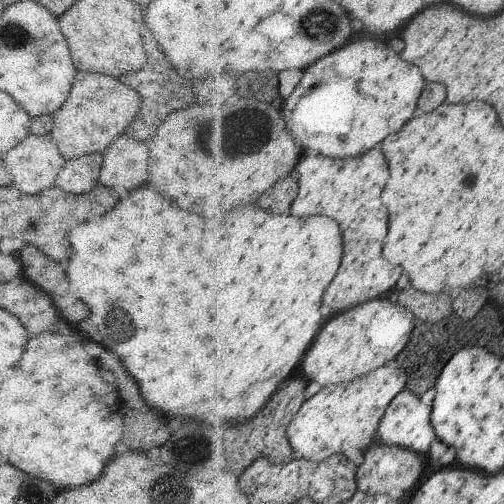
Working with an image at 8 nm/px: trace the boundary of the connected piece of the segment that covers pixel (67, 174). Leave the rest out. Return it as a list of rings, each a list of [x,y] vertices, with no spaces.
[[[99,152],[74,157],[62,166],[54,186],[77,195],[90,192],[98,183],[102,163],[103,153]]]

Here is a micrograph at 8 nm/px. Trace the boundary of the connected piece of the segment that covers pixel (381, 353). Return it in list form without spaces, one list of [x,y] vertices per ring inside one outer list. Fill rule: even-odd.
[[[394,296],[369,300],[352,310],[348,310],[348,312],[344,312],[342,316],[335,316],[330,319],[328,326],[323,328],[314,346],[308,351],[302,369],[309,380],[318,381],[324,387],[351,383],[353,380],[376,372],[379,368],[396,361],[396,358],[406,350],[408,342],[412,340],[414,328],[416,328],[414,320],[406,318],[406,310],[397,303]]]

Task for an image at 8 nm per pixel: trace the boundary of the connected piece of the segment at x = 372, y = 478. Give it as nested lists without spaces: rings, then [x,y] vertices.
[[[377,442],[364,453],[365,462],[359,470],[360,491],[368,494],[379,495],[389,494],[401,501],[404,496],[416,490],[420,478],[426,473],[426,462],[424,458],[410,450],[398,445],[380,444]]]

